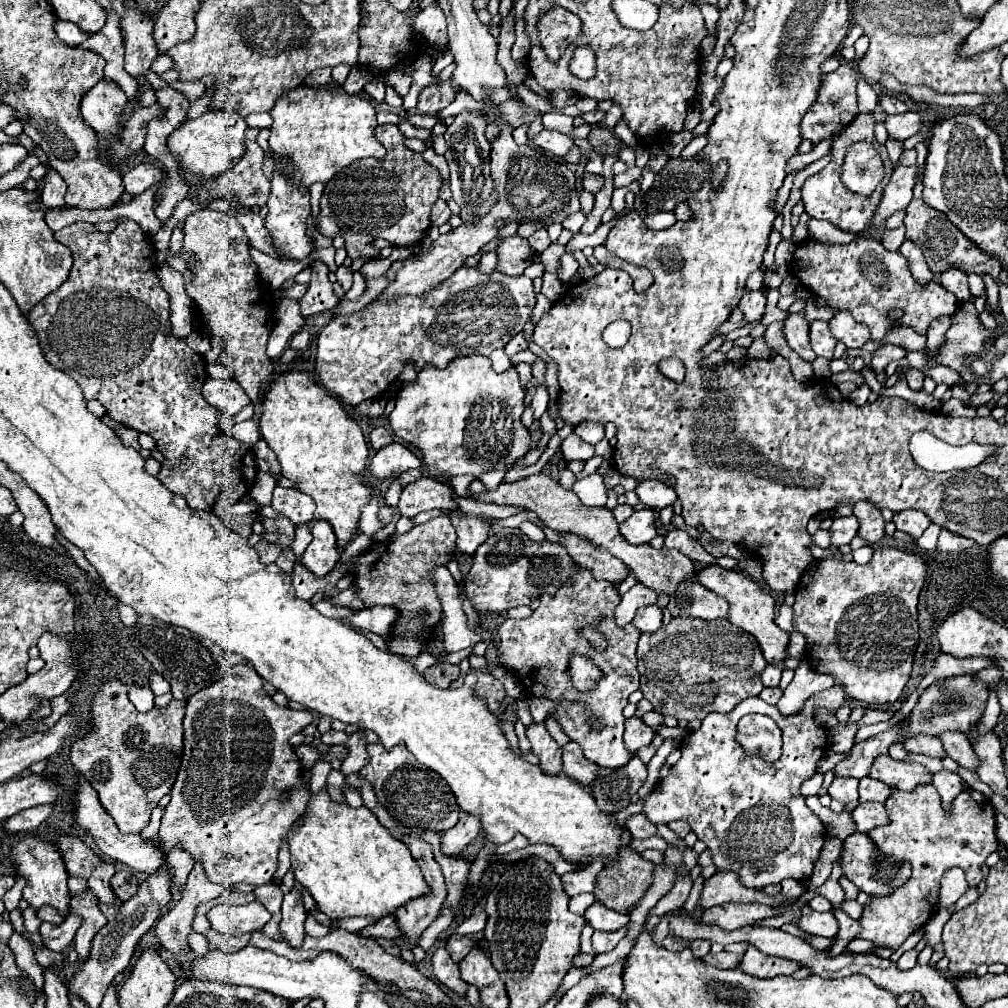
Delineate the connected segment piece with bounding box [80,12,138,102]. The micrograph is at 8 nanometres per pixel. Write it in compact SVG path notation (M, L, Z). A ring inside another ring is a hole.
M108 12L106 26L90 36L86 42L80 44L80 48L88 48L104 56L106 66L104 66L104 78L118 84L120 90L128 96L128 100L136 102L138 98L138 82L124 70L124 38L118 26L118 18L114 12Z

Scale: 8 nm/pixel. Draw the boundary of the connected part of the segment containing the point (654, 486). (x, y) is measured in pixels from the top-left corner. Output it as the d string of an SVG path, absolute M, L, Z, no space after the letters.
M642 480L638 482L636 490L634 490L640 498L640 502L644 502L650 508L664 508L676 502L676 492L672 486L660 482L660 480Z

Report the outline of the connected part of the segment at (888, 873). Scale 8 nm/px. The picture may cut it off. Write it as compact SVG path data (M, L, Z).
M932 784L918 786L918 790L904 792L890 788L890 798L884 802L890 822L868 832L882 860L874 862L876 878L882 882L892 882L898 872L898 862L904 860L912 864L912 876L904 886L896 888L888 896L870 896L860 916L860 938L870 940L876 946L886 946L898 950L900 944L916 930L920 930L938 912L940 900L940 880L946 870L960 866L966 874L966 882L978 886L982 882L980 866L986 856L998 848L994 808L986 796L980 792L958 794L950 804L950 810L942 808L942 802Z

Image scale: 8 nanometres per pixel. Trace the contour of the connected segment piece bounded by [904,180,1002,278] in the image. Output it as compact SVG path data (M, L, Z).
M918 180L916 186L914 186L914 198L912 198L910 206L906 208L904 226L906 226L906 238L922 248L924 258L926 258L926 262L928 262L928 266L934 274L940 274L950 266L962 268L964 272L990 274L992 278L996 278L1000 274L1002 262L998 262L998 258L990 258L990 254L982 254L982 250L978 250L978 246L974 246L974 242L970 242L970 238L966 238L946 218L946 214L942 214L942 212L924 204L924 200L922 200L922 180Z

